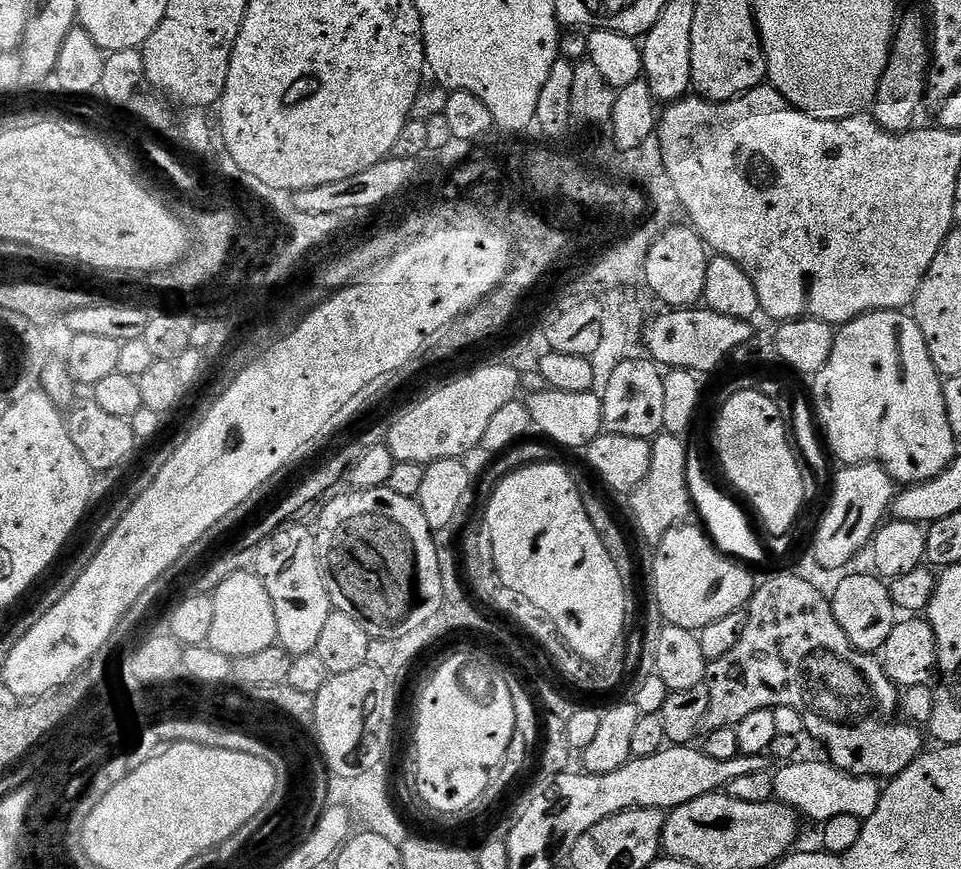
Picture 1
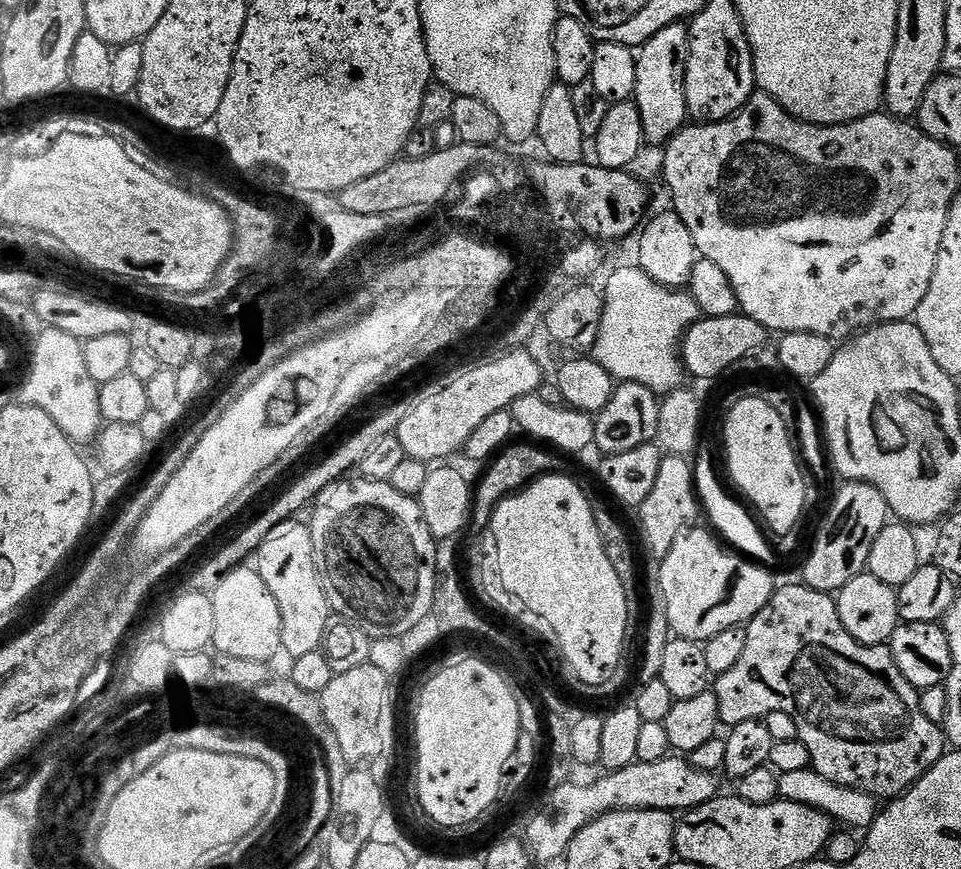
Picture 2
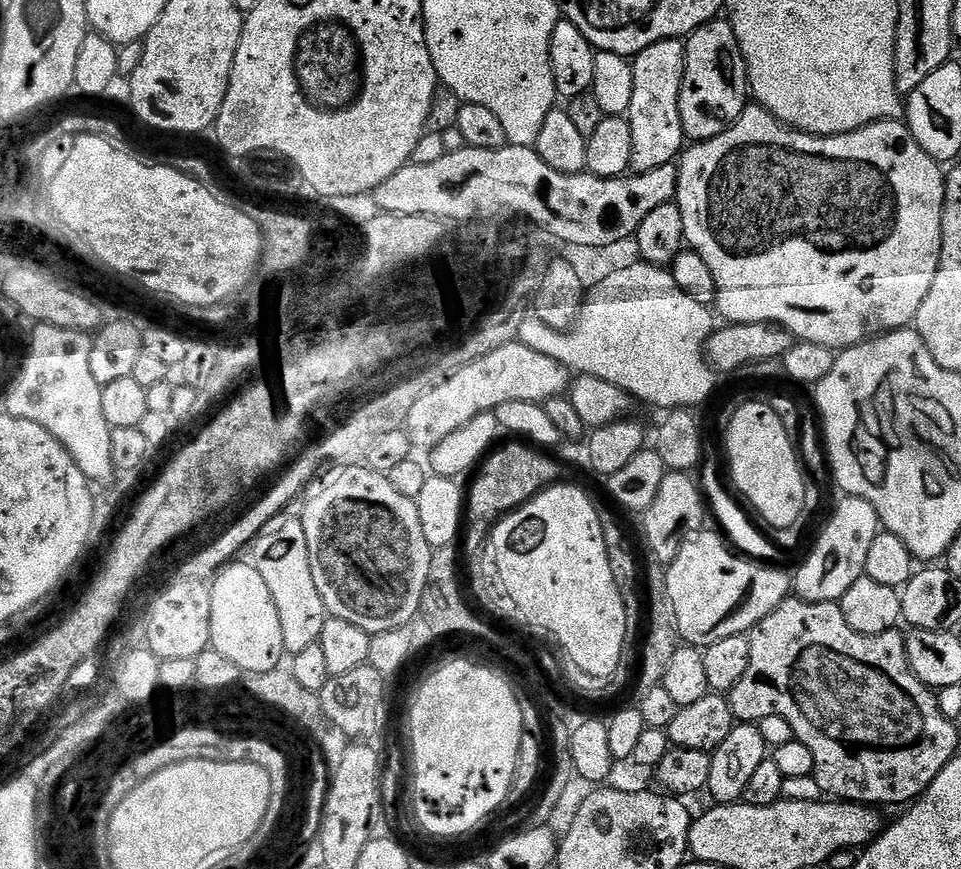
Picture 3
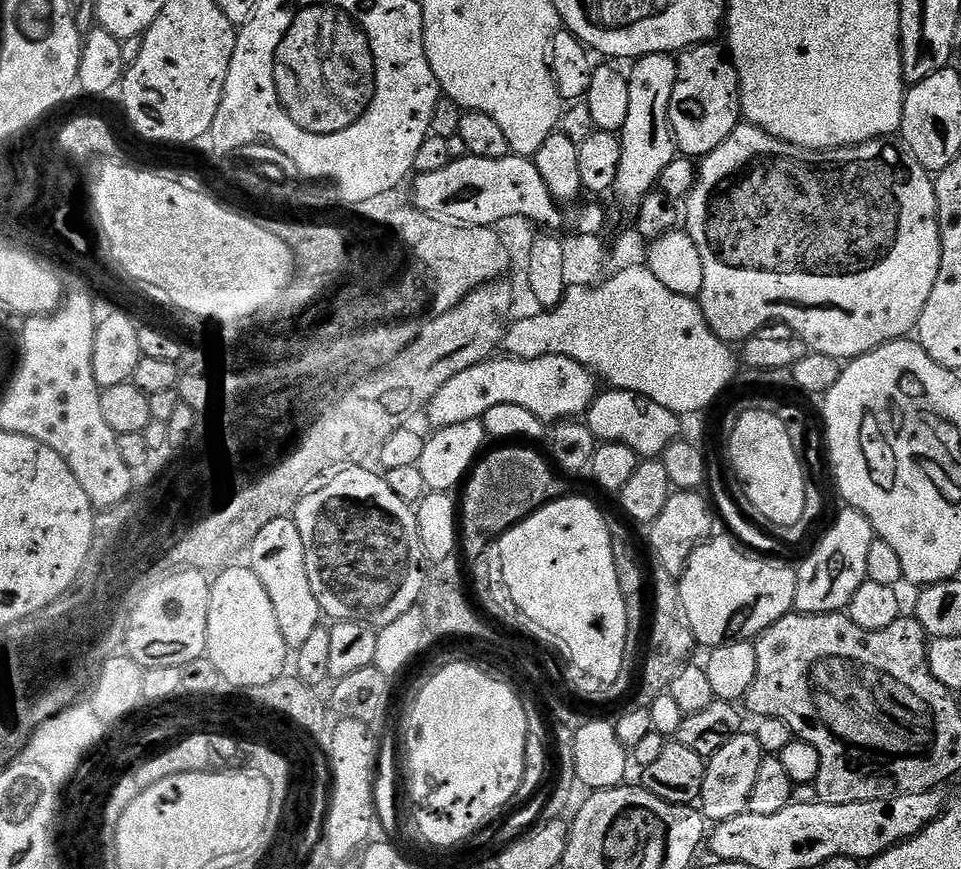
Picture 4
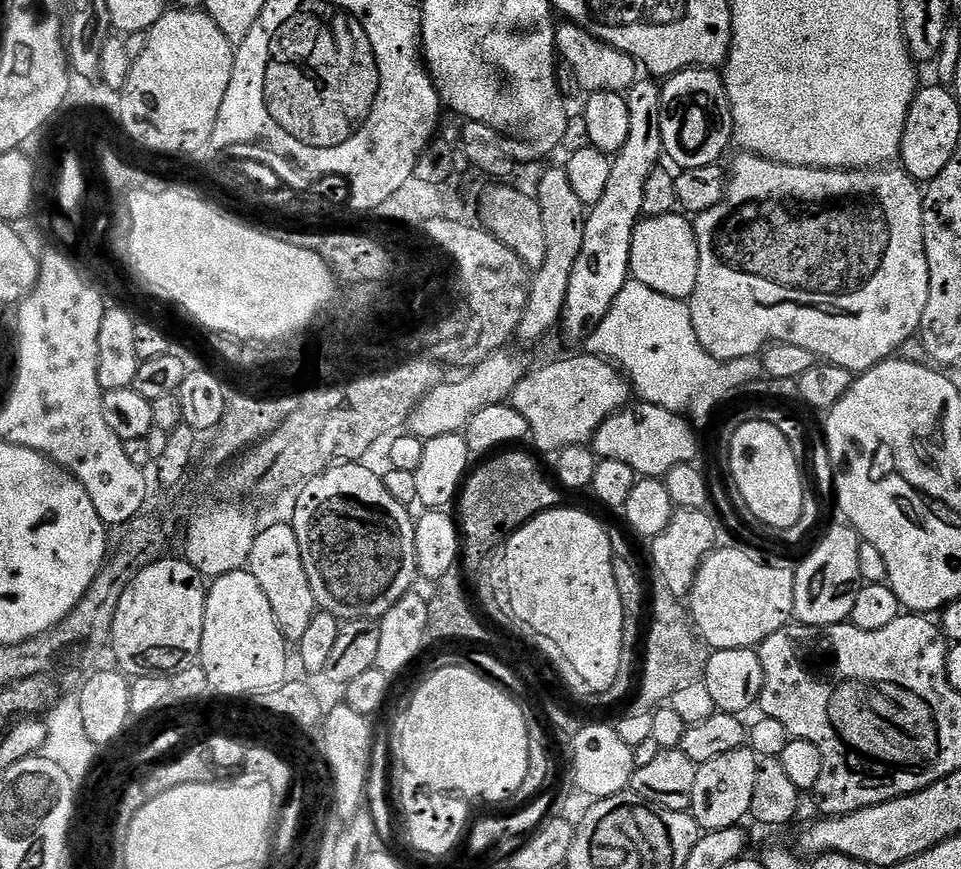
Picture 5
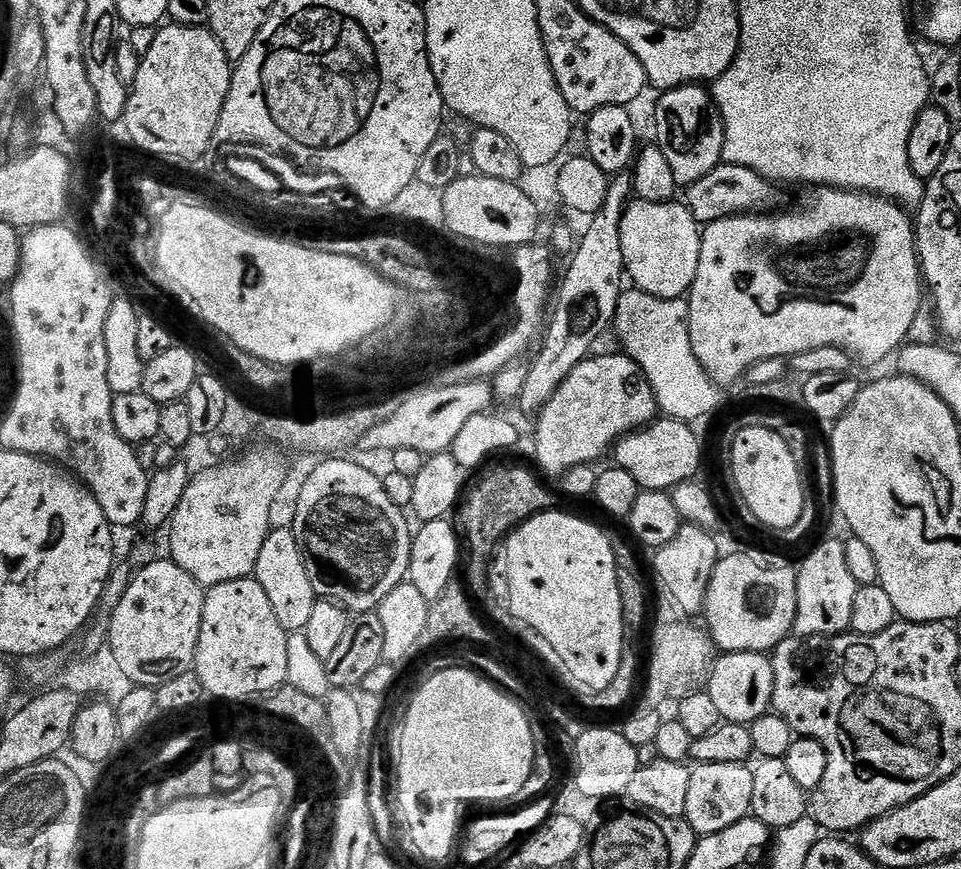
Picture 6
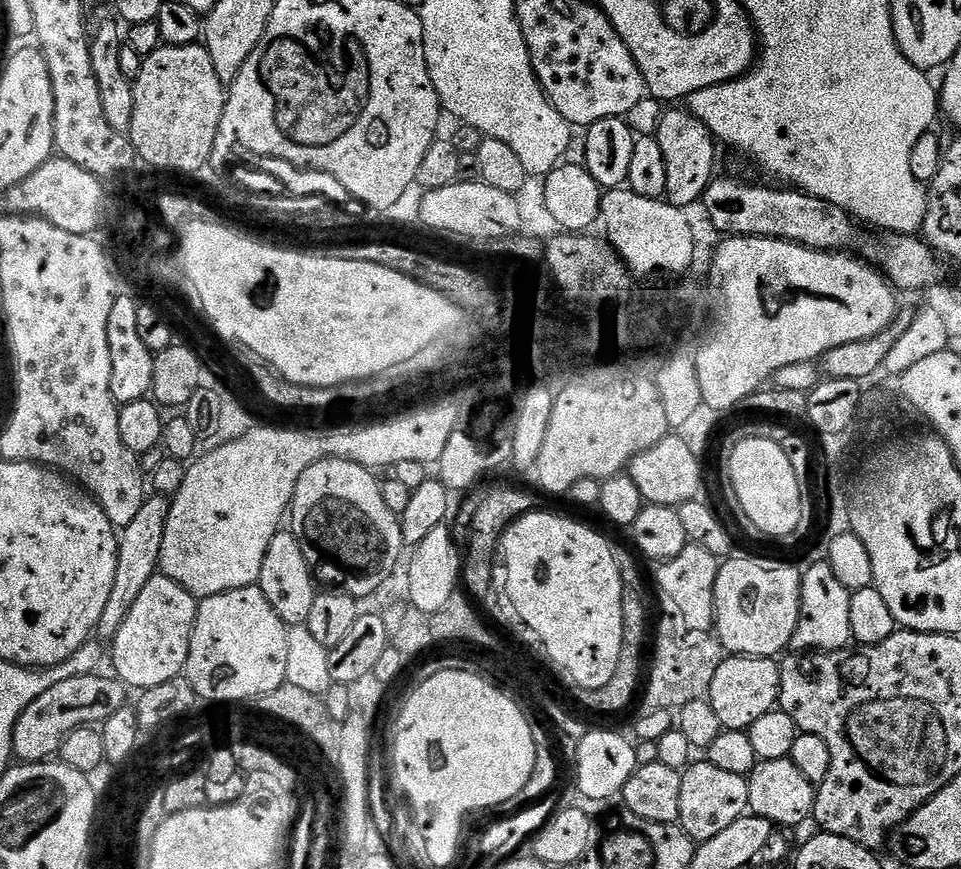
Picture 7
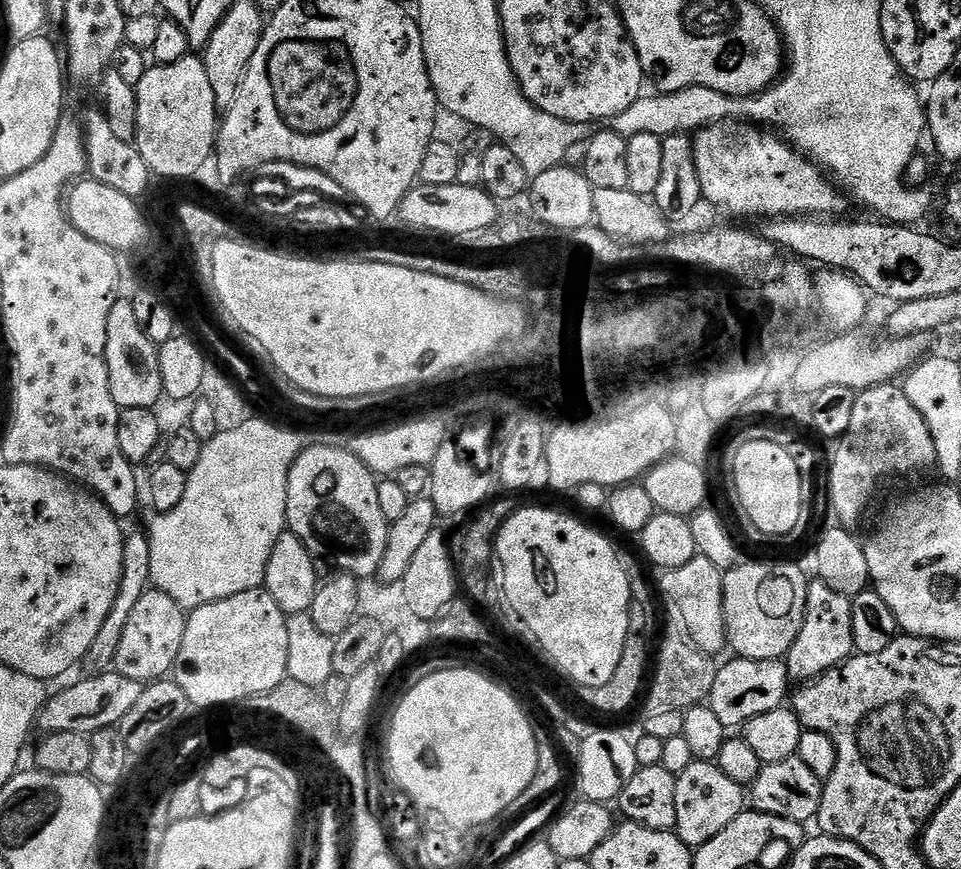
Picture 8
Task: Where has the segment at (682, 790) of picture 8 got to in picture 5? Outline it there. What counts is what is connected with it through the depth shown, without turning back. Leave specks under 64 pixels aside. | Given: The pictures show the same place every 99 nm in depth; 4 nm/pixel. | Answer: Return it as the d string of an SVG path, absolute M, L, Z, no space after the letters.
M745 746L738 750L730 750L730 754L721 754L718 758L710 758L710 762L699 765L694 774L694 798L690 809L692 817L704 832L726 830L743 825L749 819L754 802L754 774L758 757L751 747Z

